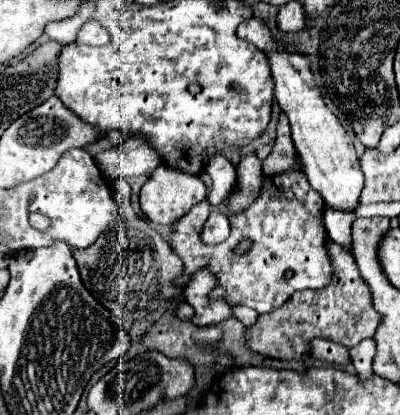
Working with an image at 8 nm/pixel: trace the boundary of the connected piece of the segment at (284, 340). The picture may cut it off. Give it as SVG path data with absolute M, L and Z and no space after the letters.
M333 241L327 243L327 253L333 265L331 283L315 291L295 291L281 307L259 315L257 323L245 329L245 343L253 353L279 361L301 361L301 357L311 359L309 345L313 339L329 339L351 349L363 339L375 335L381 323L381 315L373 307L371 289L357 271L353 255L349 255L347 249L339 247Z

